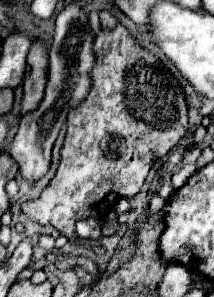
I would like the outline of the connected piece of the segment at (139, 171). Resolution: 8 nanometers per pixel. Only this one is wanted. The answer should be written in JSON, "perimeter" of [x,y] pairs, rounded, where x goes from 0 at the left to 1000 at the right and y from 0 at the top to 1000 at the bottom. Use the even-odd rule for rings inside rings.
{"perimeter":[[[547,81],[528,108],[472,101],[435,141],[435,168],[453,215],[425,242],[425,296],[397,337],[313,391],[322,431],[266,586],[173,673],[98,694],[103,717],[154,747],[266,768],[332,815],[369,808],[369,795],[350,788],[350,754],[369,741],[425,727],[481,741],[528,707],[537,673],[621,667],[659,640],[706,559],[743,532],[790,519],[883,431],[874,350],[846,283],[827,283],[790,236],[752,229],[752,209],[724,189],[706,189],[678,162],[650,162],[631,148],[631,128],[565,81]]]}

